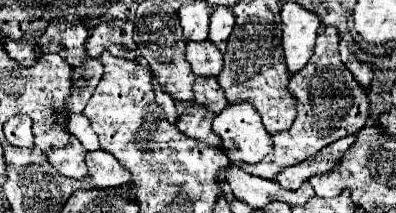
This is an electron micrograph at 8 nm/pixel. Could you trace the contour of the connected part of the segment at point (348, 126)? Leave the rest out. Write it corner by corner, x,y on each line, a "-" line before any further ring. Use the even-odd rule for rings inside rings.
334,25
324,27
318,37
316,37
316,47
312,59
306,63
304,69
298,73
290,75
288,91
296,97
298,101
298,115
296,121
292,123
290,131
274,135
274,151
272,155
266,155
264,161
260,163
236,163
236,167
242,167
246,173
264,177
264,179
274,179
278,171
284,167
296,165
298,161
304,161
306,157
312,157
318,153
322,147
354,135
358,129
362,129
368,121
368,95
366,89
358,85
350,69
342,63
340,53
338,53
338,31

